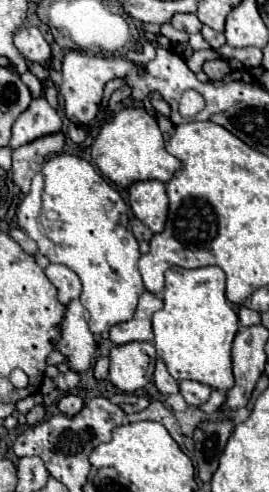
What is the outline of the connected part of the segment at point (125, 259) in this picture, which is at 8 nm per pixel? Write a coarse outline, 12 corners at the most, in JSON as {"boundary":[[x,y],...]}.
{"boundary":[[61,154],[17,210],[49,262],[81,278],[89,330],[145,292],[125,200]]}

